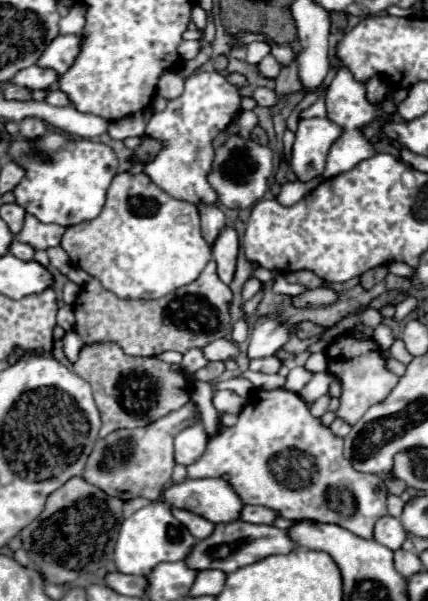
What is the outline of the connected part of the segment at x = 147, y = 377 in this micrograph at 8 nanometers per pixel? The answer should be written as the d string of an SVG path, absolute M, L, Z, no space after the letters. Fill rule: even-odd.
M113 342L85 344L73 364L73 372L93 386L93 396L103 420L99 430L101 438L119 428L147 426L189 402L189 380L171 372L169 364L155 358L129 356Z

